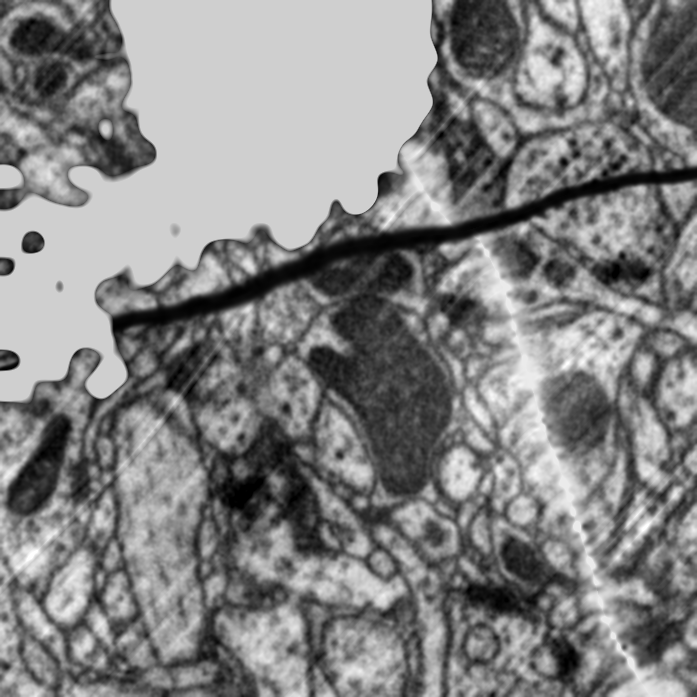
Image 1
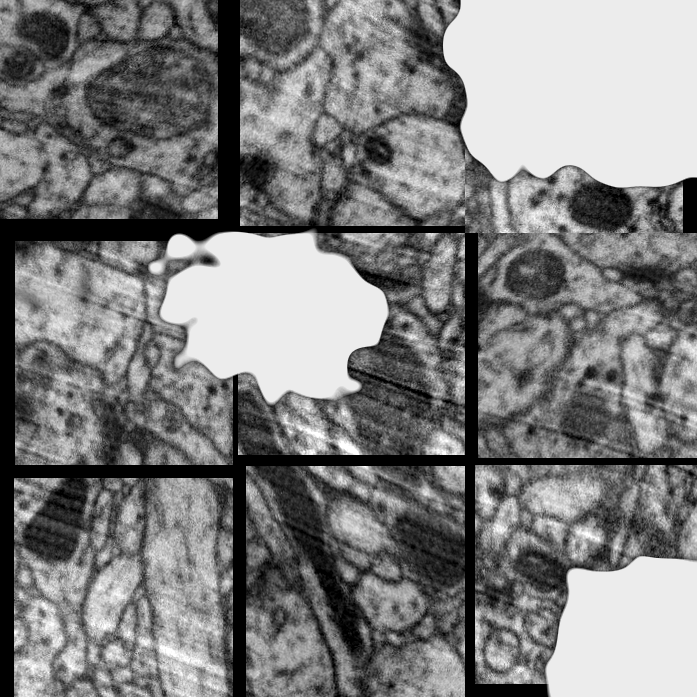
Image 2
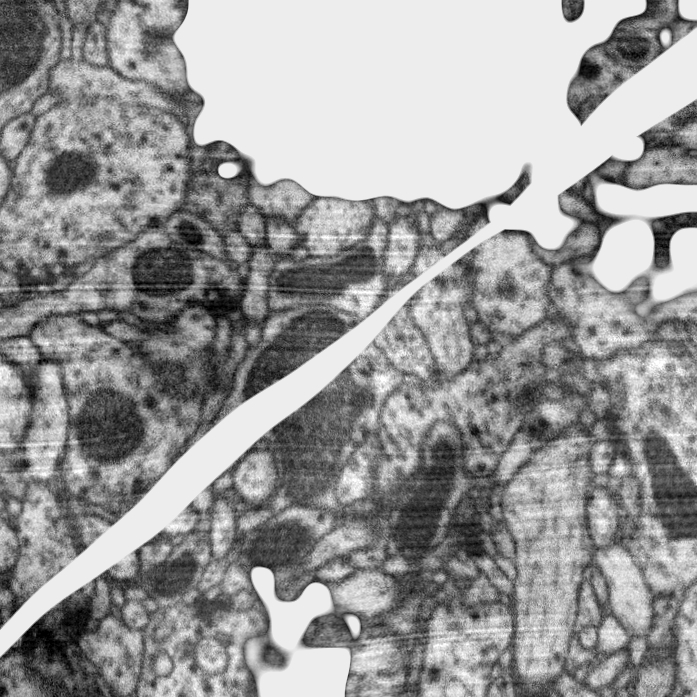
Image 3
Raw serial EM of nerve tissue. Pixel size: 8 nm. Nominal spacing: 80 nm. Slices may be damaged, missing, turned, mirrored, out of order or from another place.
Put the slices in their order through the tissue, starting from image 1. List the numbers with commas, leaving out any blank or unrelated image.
1, 3, 2

